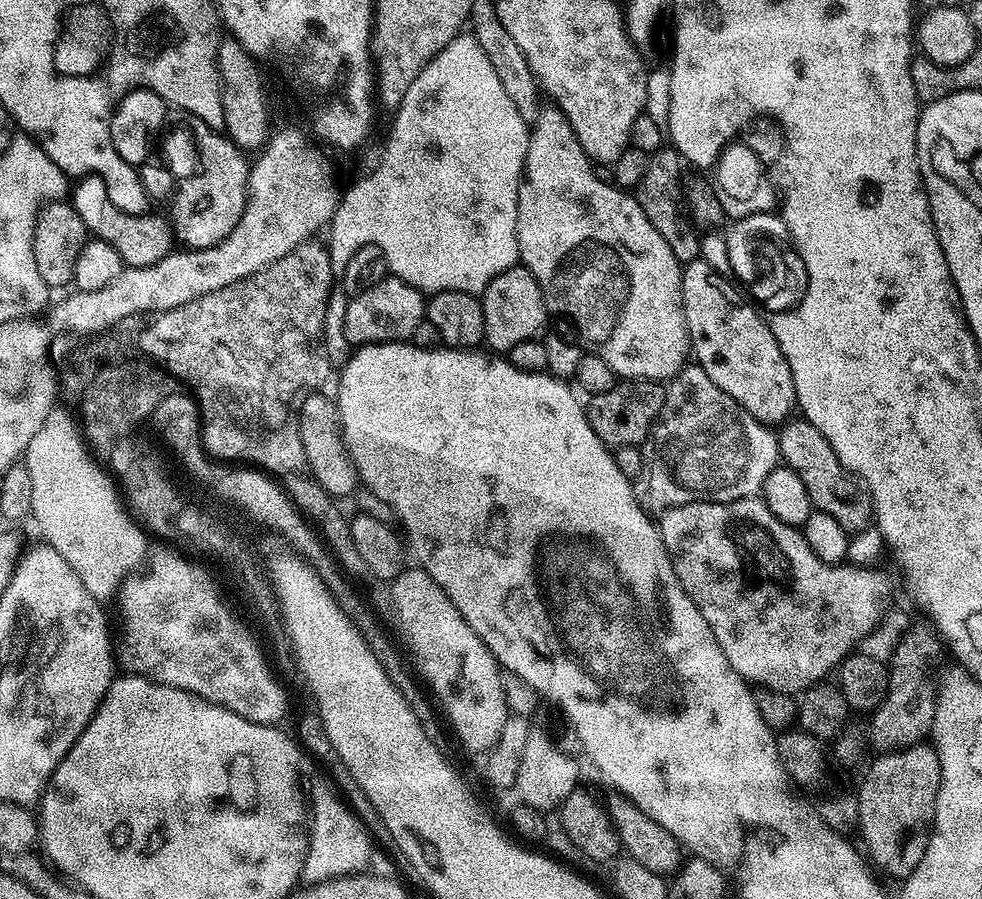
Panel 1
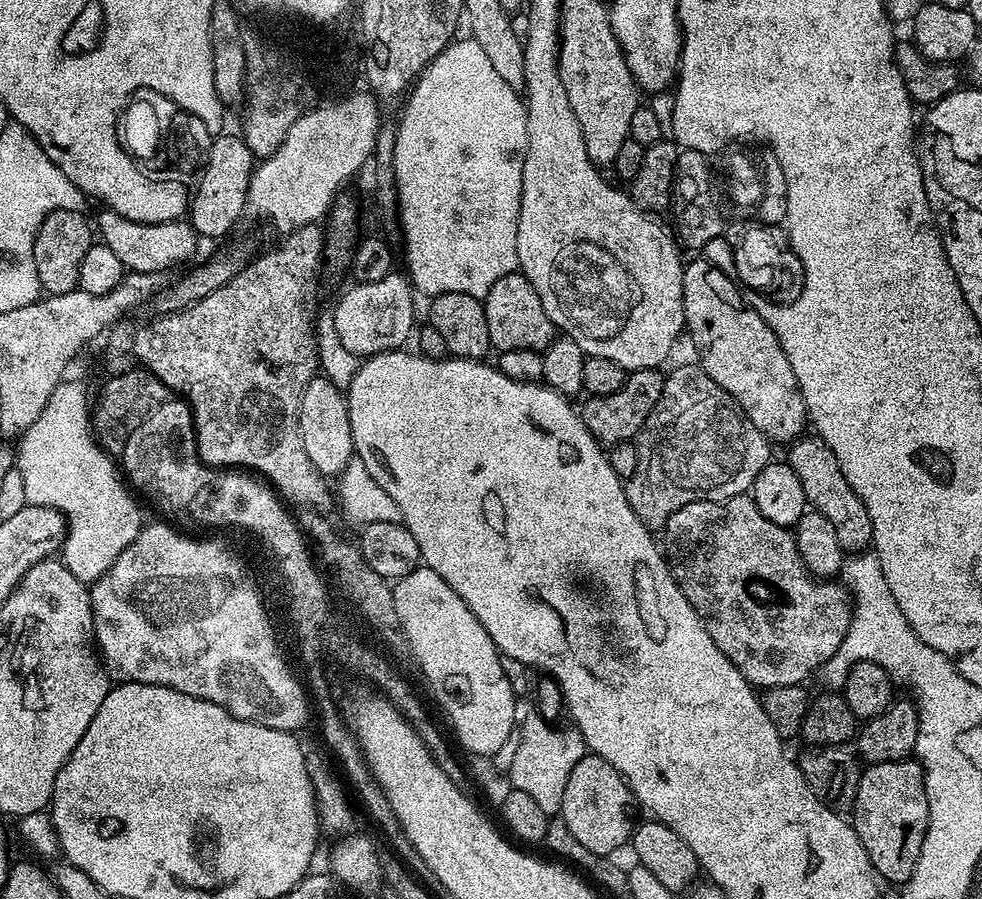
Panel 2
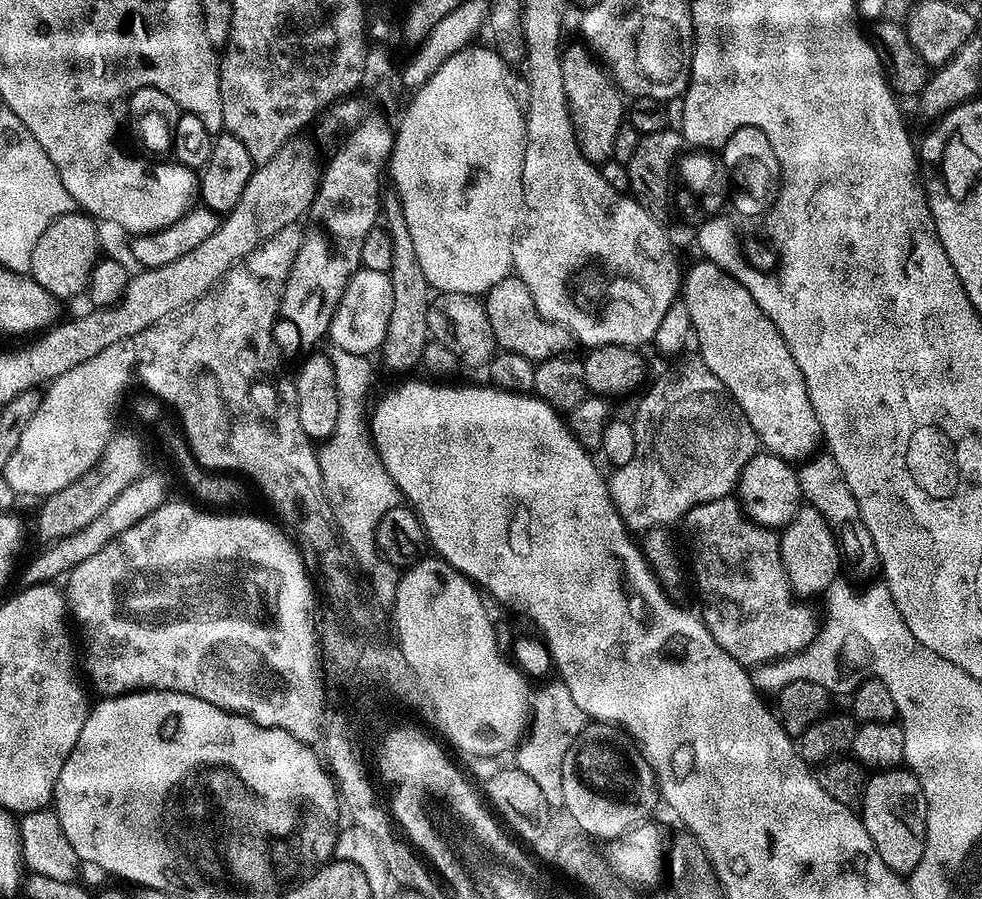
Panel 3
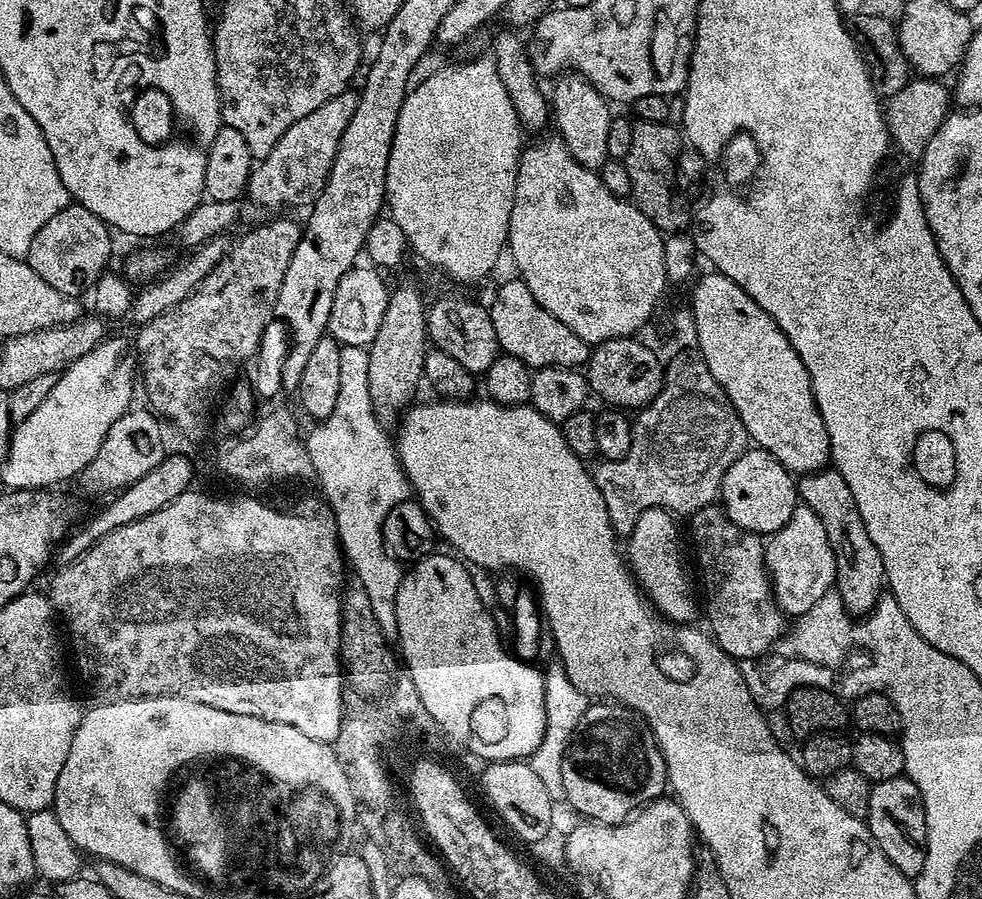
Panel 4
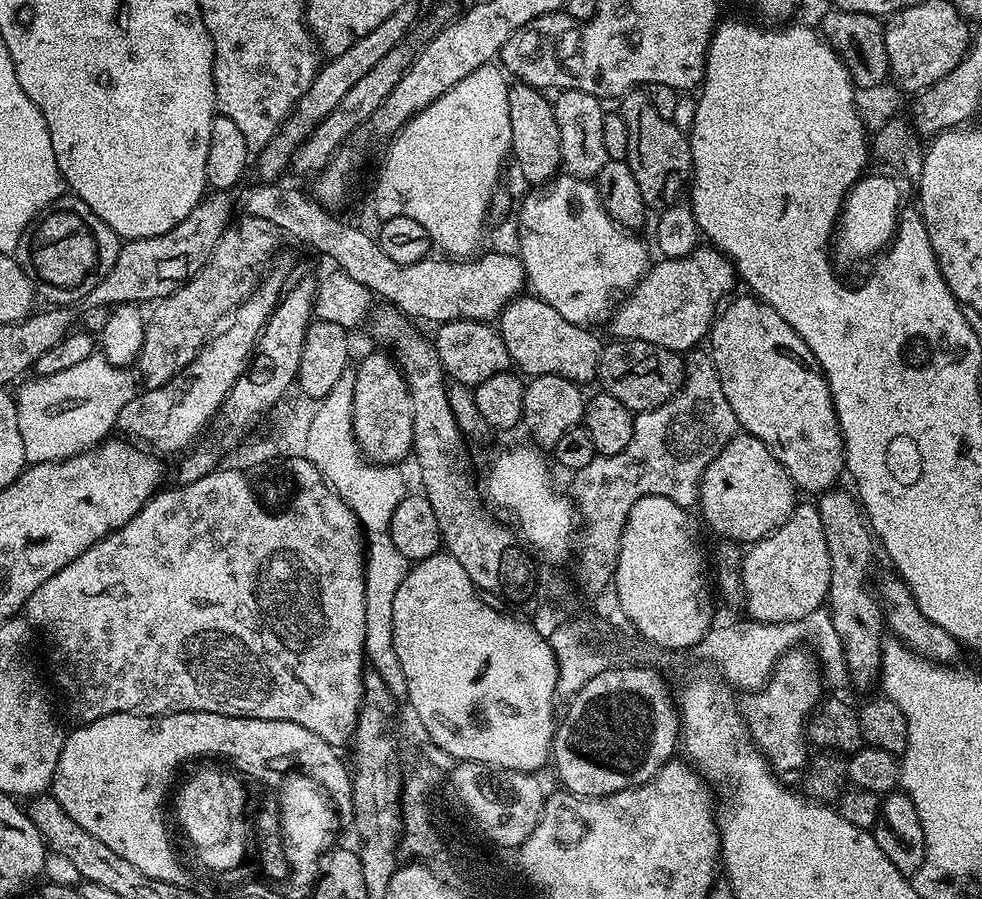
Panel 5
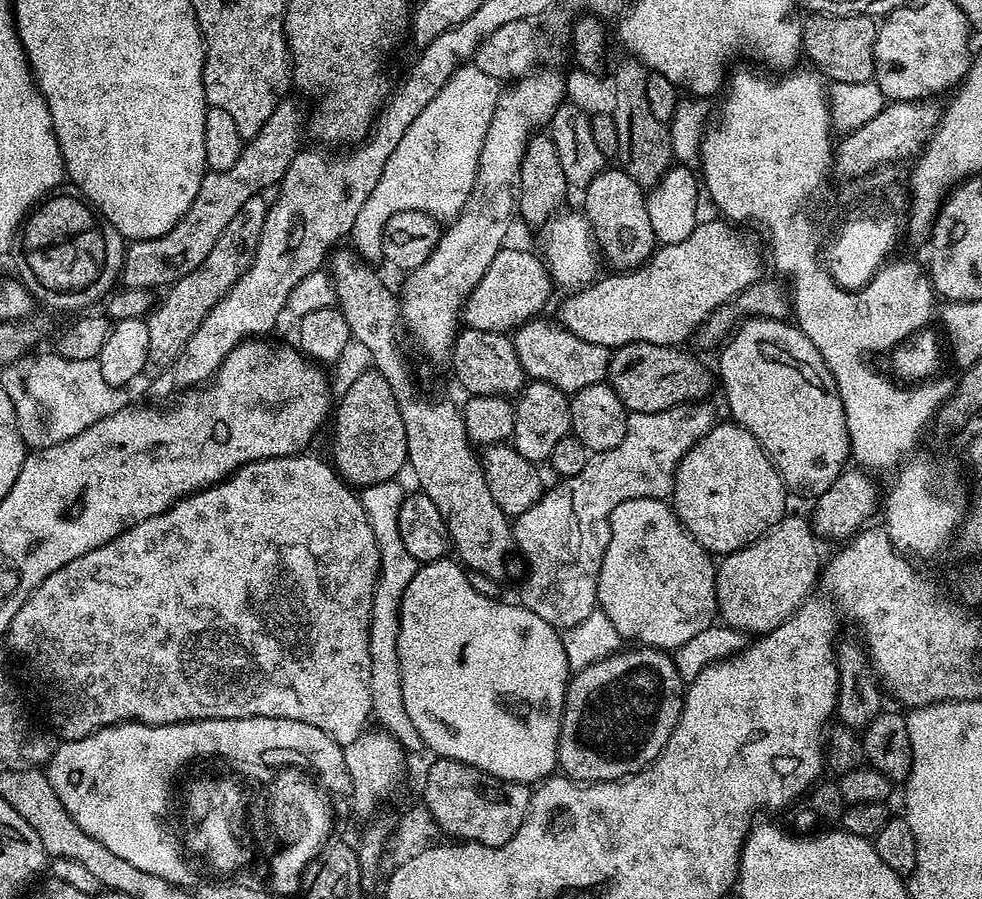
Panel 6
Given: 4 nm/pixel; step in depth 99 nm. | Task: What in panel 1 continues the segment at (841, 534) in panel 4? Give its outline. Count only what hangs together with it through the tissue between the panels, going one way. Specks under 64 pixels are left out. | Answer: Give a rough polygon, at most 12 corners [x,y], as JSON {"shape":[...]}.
{"shape":[[809,420],[779,425],[780,460],[815,511],[849,534],[873,523],[872,495]]}

